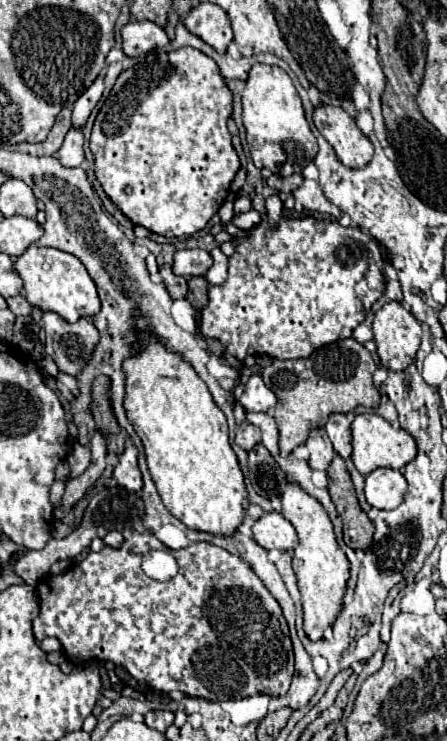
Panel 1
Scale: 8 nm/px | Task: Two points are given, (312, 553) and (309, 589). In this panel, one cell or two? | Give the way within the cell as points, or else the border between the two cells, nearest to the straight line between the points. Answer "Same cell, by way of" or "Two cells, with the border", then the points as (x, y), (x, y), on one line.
Same cell, by way of (309, 571)

